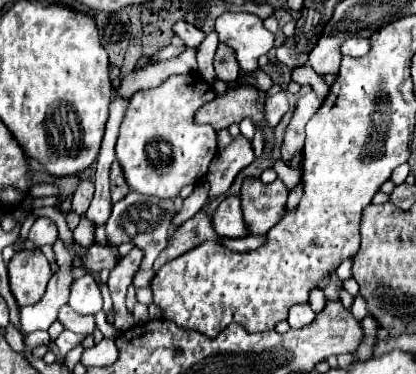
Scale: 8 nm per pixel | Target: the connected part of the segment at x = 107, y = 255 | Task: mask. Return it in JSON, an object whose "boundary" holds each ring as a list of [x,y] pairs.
{"boundary":[[[93,245],[87,253],[87,261],[83,261],[83,265],[89,271],[103,271],[103,269],[113,269],[117,265],[117,255],[111,251],[111,247],[101,247],[101,245]]]}

